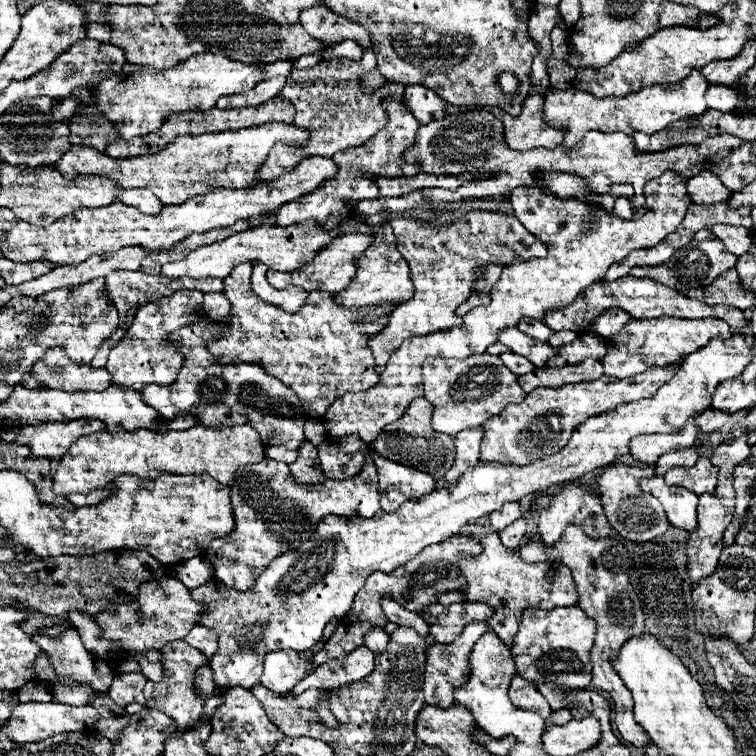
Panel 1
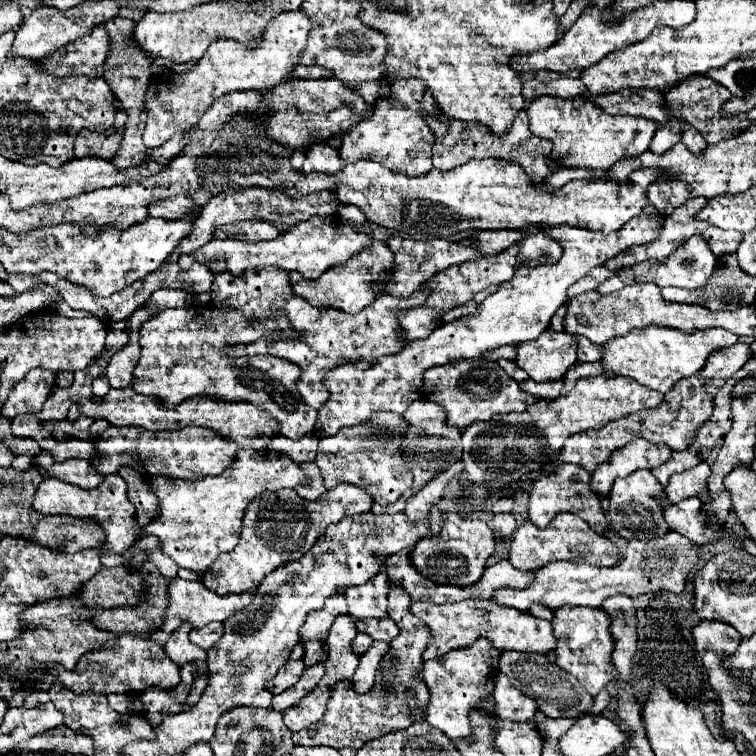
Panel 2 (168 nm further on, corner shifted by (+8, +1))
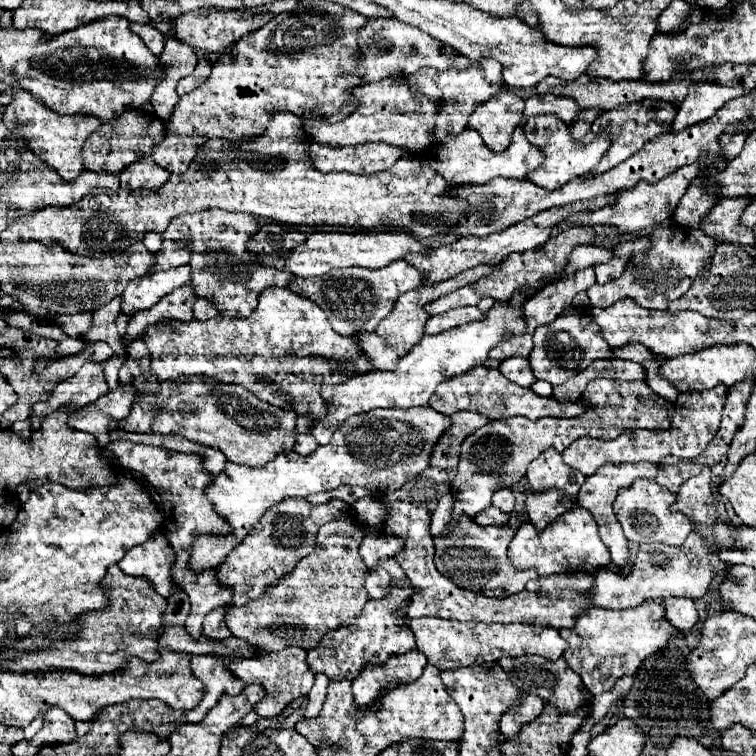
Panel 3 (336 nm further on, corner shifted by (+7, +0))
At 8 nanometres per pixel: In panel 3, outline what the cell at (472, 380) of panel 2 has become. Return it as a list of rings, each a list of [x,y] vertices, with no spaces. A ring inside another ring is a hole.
[[[477,366],[461,376],[453,376],[453,378],[443,380],[437,386],[435,394],[431,396],[429,406],[441,414],[469,410],[469,412],[477,412],[481,416],[487,416],[491,420],[509,418],[509,416],[525,416],[529,420],[537,420],[543,416],[569,418],[569,416],[577,416],[577,412],[581,412],[581,408],[585,408],[585,404],[581,404],[581,400],[557,402],[555,398],[537,396],[531,388],[521,388],[521,386],[505,380],[505,376],[501,376],[501,372],[497,368],[487,368],[487,366]]]

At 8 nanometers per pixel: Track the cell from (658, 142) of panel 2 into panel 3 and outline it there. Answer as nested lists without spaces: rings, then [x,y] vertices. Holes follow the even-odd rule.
[[[709,82],[691,84],[687,98],[679,106],[675,122],[671,124],[671,132],[681,132],[683,128],[689,128],[701,120],[707,120],[723,104],[727,104],[731,98],[737,98],[741,94],[743,94],[741,88],[725,88]]]

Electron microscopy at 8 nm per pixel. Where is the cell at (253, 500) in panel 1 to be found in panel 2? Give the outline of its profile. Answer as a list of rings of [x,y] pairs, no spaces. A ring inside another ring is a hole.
[[[340,483],[338,487],[326,491],[318,501],[306,501],[294,489],[290,489],[288,497],[288,503],[282,503],[278,493],[268,493],[268,497],[260,497],[248,505],[236,549],[222,553],[202,579],[210,591],[216,595],[230,595],[256,589],[268,573],[306,555],[306,551],[312,549],[316,539],[326,531],[330,523],[338,523],[346,515],[368,513],[374,503],[364,493],[364,489],[348,483]]]

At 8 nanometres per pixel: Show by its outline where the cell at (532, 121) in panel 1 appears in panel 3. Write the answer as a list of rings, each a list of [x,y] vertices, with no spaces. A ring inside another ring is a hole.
[[[519,126],[513,132],[511,144],[507,150],[503,152],[491,152],[485,142],[481,140],[479,132],[473,128],[465,128],[453,142],[449,144],[439,144],[433,148],[431,156],[429,156],[429,164],[431,168],[445,176],[445,180],[449,180],[449,184],[485,184],[493,178],[517,178],[517,180],[525,180],[527,174],[535,168],[539,168],[545,162],[545,154],[541,148],[535,148],[533,144],[529,144],[525,130]]]

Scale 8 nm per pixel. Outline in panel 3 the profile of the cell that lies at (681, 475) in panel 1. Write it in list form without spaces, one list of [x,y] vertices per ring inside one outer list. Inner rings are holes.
[[[703,466],[699,476],[693,476],[681,484],[673,510],[693,516],[697,524],[709,524],[709,520],[729,520],[725,504],[711,488],[711,470],[707,466]]]

